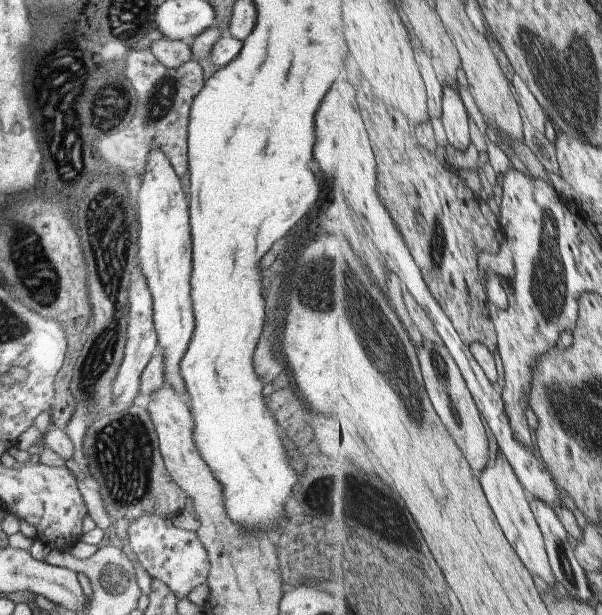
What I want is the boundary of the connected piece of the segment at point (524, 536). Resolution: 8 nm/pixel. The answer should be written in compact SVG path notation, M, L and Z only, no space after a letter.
M500 450L499 456L493 464L484 471L481 477L483 489L489 498L491 507L494 509L503 531L514 545L519 556L522 557L525 565L534 573L548 583L551 589L555 589L557 578L550 562L550 555L547 551L546 539L541 526L537 521L535 512L532 510L531 497L524 488L521 480L517 477L512 463L507 456Z

